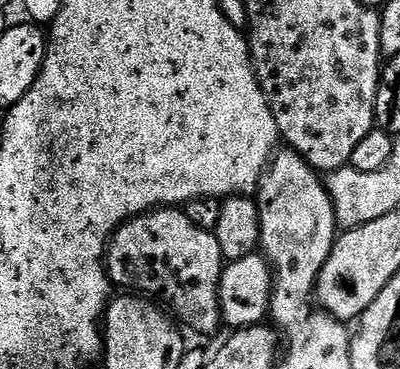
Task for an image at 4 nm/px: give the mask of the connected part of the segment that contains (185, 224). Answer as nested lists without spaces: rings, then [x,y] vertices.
[[[158,207],[155,211],[147,211],[144,215],[128,219],[113,233],[106,248],[106,270],[113,288],[120,287],[116,289],[127,289],[144,297],[155,297],[161,304],[169,303],[164,305],[170,308],[171,314],[185,328],[193,327],[200,335],[212,335],[222,327],[220,278],[225,266],[226,260],[222,249],[218,249],[215,234],[206,229],[198,229],[198,225],[190,221],[186,212],[174,207]]]

